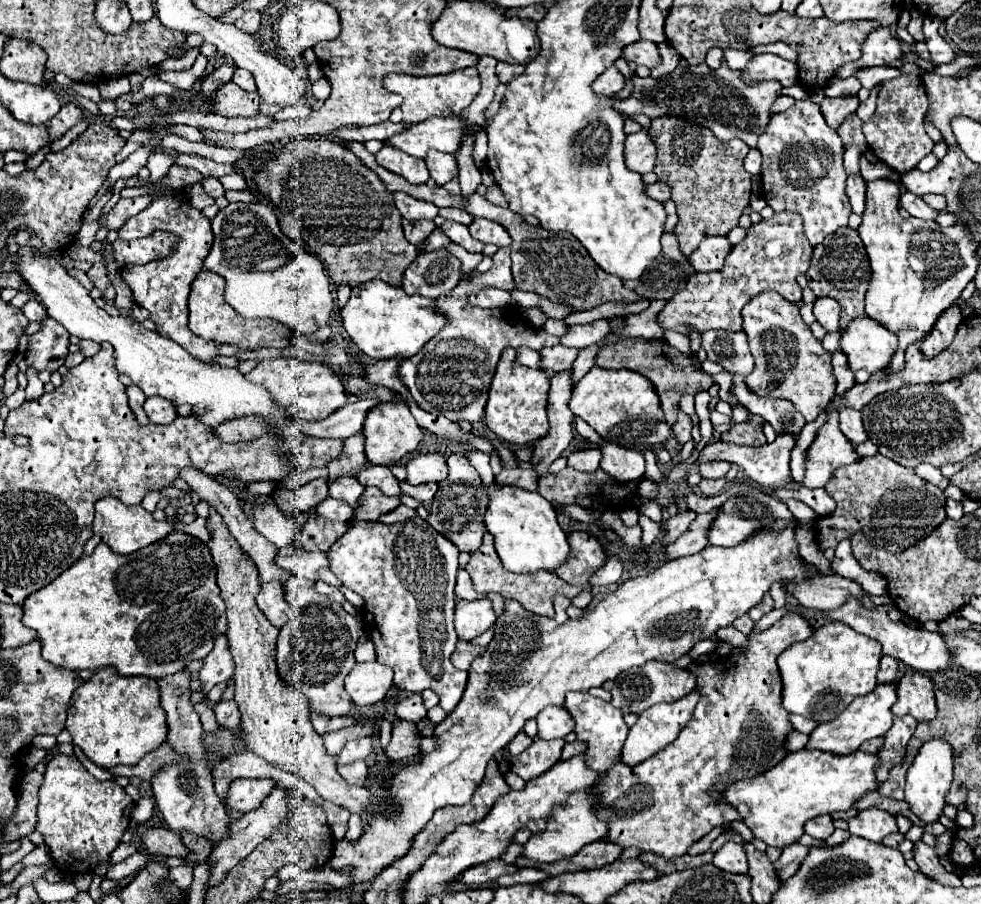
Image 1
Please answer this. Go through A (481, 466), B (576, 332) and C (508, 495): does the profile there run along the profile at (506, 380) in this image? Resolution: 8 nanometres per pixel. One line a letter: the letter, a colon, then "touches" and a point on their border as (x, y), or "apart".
A: apart
B: apart
C: apart

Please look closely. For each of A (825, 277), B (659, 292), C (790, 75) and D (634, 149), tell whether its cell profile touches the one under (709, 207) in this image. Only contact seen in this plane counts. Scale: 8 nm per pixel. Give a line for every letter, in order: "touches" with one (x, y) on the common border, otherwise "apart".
A: apart
B: touches (678, 244)
C: apart
D: touches (656, 149)

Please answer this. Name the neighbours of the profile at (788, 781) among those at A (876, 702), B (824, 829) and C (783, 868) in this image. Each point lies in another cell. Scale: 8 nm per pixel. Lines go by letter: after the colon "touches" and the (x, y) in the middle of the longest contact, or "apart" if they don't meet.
A: touches (831, 751)
B: touches (813, 818)
C: touches (789, 846)

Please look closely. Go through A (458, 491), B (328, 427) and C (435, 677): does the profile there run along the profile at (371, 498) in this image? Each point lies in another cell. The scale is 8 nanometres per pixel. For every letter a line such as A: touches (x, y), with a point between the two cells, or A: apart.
A: apart
B: apart
C: touches (363, 520)

